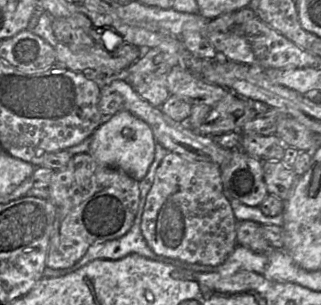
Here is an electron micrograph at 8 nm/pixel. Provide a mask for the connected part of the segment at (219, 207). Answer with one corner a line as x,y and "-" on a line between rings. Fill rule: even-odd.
173,152
164,156
156,170
141,216
142,236
155,254
186,265
218,266
237,245
237,223
230,201
224,194
221,168
217,164
187,160

